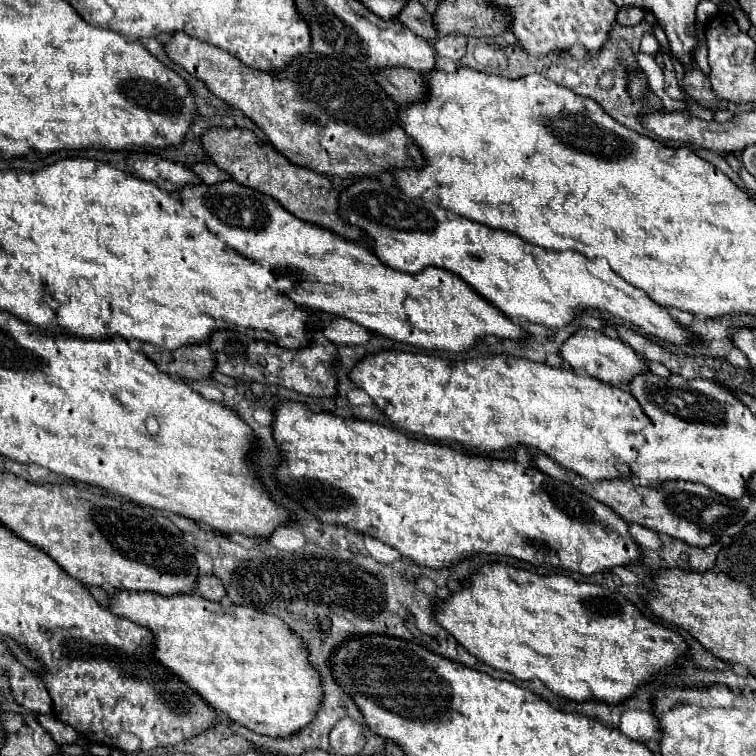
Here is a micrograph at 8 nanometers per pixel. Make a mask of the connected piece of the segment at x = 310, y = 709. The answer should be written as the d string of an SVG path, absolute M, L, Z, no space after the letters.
M118 592L112 596L112 612L118 614L118 616L124 616L136 624L144 624L146 628L150 628L154 632L154 656L156 660L164 662L168 670L176 672L176 676L180 676L180 680L184 680L190 688L196 688L196 692L200 692L200 696L204 696L204 700L208 700L208 704L212 704L212 708L216 708L220 714L226 714L228 718L236 720L238 724L258 732L258 734L264 734L264 736L274 736L274 738L290 738L292 734L300 732L302 728L306 728L316 712L320 710L320 704L322 704L322 698L324 698L324 690L322 690L322 684L320 684L320 674L318 670L310 664L308 660L308 648L306 648L306 642L300 634L296 634L292 628L288 628L288 624L284 620L280 620L278 616L274 614L262 614L250 606L224 606L222 602L212 602L212 600L206 600L198 594L174 594L174 596L162 596L162 594L154 594L154 592Z

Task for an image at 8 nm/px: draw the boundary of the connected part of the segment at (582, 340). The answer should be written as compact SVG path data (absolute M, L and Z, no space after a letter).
M580 328L574 338L568 338L562 348L562 358L576 370L576 372L584 372L592 378L598 378L602 382L608 384L628 384L632 382L634 376L648 372L648 364L646 360L636 354L628 344L624 344L622 340L614 340L608 338L606 334L598 332L598 330L590 330L590 328Z

